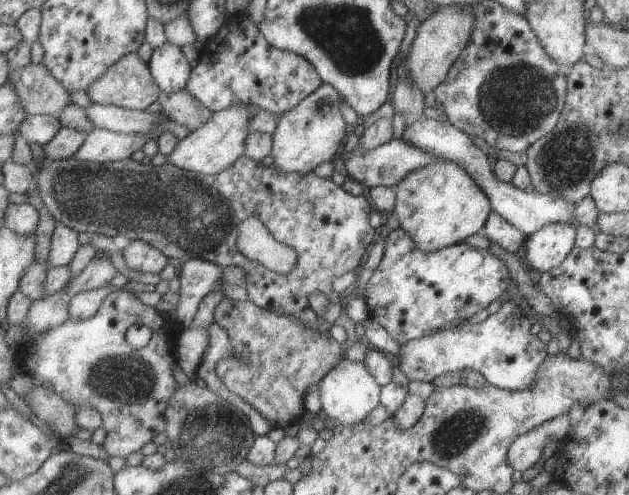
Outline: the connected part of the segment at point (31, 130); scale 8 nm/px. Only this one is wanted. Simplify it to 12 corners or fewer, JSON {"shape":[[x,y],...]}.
{"shape":[[26,115],[18,131],[28,143],[54,140],[63,127],[56,115]]}

